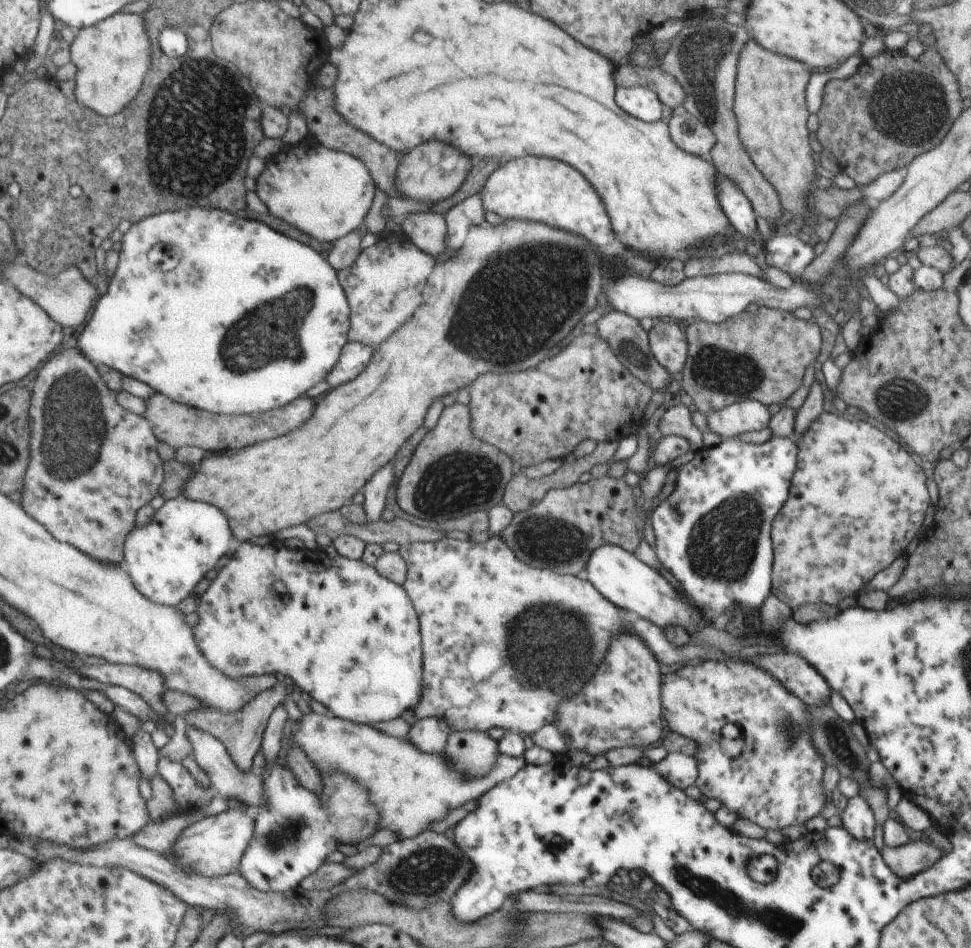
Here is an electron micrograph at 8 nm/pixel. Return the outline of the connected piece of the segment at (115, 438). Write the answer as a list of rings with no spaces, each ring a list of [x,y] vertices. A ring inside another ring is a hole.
[[[75,347],[62,350],[60,354],[57,353],[56,356],[51,357],[41,366],[38,376],[34,380],[31,396],[31,462],[30,467],[27,468],[20,503],[31,516],[35,517],[35,520],[46,525],[51,534],[58,537],[63,543],[75,545],[75,548],[78,548],[81,552],[86,552],[91,558],[95,558],[99,562],[122,565],[126,559],[127,536],[137,525],[139,511],[153,502],[153,498],[157,496],[159,490],[161,490],[161,484],[165,480],[164,461],[159,456],[159,450],[157,450],[158,437],[155,436],[150,420],[123,408],[123,405],[119,404],[117,393],[109,387],[106,380],[103,380],[99,367]]]

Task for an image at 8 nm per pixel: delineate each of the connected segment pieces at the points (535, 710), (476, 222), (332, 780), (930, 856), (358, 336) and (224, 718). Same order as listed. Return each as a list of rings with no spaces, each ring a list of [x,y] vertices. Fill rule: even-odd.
[[[491,534],[489,540],[481,544],[469,538],[459,540],[443,537],[435,542],[405,543],[399,545],[397,550],[399,556],[405,559],[407,568],[402,587],[413,601],[421,623],[423,700],[418,702],[415,720],[443,718],[452,731],[474,729],[489,732],[493,728],[505,728],[527,739],[545,724],[551,725],[561,700],[565,702],[581,692],[583,684],[587,684],[587,680],[591,680],[593,672],[597,670],[601,656],[605,656],[610,639],[619,632],[641,637],[647,648],[651,648],[651,652],[655,652],[659,662],[665,666],[682,667],[695,661],[725,661],[729,658],[729,654],[721,654],[719,650],[701,644],[691,644],[691,648],[687,648],[688,644],[675,646],[665,629],[639,617],[629,620],[590,581],[547,568],[533,568],[519,560],[497,535]],[[577,674],[581,686],[575,686],[575,680],[567,680],[573,676],[577,678]]]
[[[479,193],[463,199],[443,213],[446,224],[445,242],[443,246],[451,250],[459,250],[469,230],[481,226],[485,216]]]
[[[277,758],[275,764],[269,768],[266,763],[263,766],[262,777],[267,804],[261,804],[259,809],[254,809],[256,812],[254,815],[257,817],[255,832],[251,844],[243,854],[239,872],[257,890],[290,894],[297,891],[303,880],[317,872],[327,862],[327,856],[337,851],[337,846],[360,846],[364,838],[373,834],[373,831],[378,828],[380,809],[369,796],[365,796],[365,790],[361,790],[351,780],[349,774],[343,774],[343,772],[329,774],[329,776],[320,774],[325,790],[321,796],[317,796],[297,780],[297,776],[293,774],[293,770],[287,763],[281,764],[279,761]]]
[[[917,838],[917,841],[907,841],[897,848],[887,848],[883,844],[879,855],[883,863],[893,870],[893,876],[897,874],[899,877],[909,878],[935,864],[941,858],[941,854],[943,852],[935,844]]]
[[[390,225],[380,236],[375,244],[360,250],[353,266],[338,271],[350,301],[350,342],[355,340],[369,346],[381,344],[413,314],[413,308],[419,304],[417,296],[433,268],[433,260],[404,238],[396,226]]]
[[[283,680],[277,683],[277,686],[273,686],[271,690],[263,692],[261,698],[253,700],[251,704],[247,704],[246,708],[242,711],[233,712],[233,714],[225,714],[217,710],[197,710],[197,712],[192,712],[190,710],[184,717],[187,721],[187,725],[195,726],[195,728],[201,728],[209,734],[213,734],[215,738],[219,738],[223,744],[229,750],[229,754],[235,762],[235,766],[243,772],[249,774],[251,768],[253,768],[253,758],[259,754],[259,750],[263,750],[265,743],[263,742],[265,731],[267,730],[267,725],[271,715],[280,704],[283,704],[287,700],[287,688],[289,685],[293,685],[289,680]]]

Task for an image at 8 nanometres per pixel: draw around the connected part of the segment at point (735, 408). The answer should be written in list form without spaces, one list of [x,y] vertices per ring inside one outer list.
[[[741,400],[707,414],[707,429],[722,438],[739,438],[763,430],[769,423],[765,406],[757,400]]]

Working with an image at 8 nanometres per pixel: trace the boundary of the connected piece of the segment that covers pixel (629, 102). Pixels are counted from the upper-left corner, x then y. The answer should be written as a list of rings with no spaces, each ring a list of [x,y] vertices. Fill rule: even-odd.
[[[643,86],[614,88],[614,101],[624,112],[649,123],[661,120],[665,110],[658,95]]]

